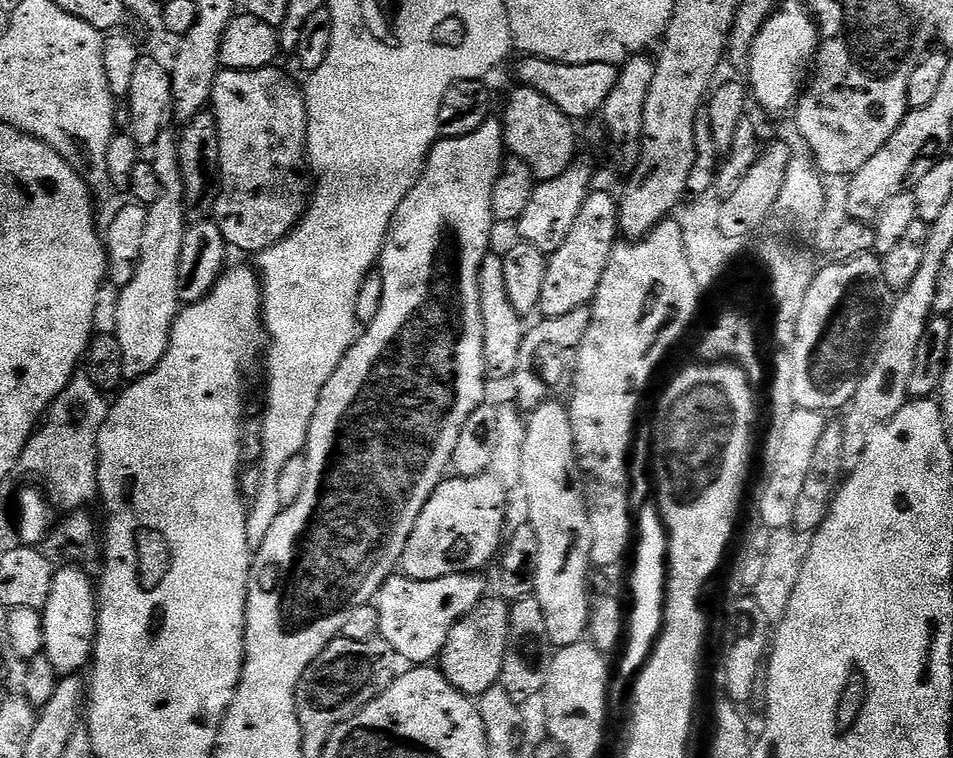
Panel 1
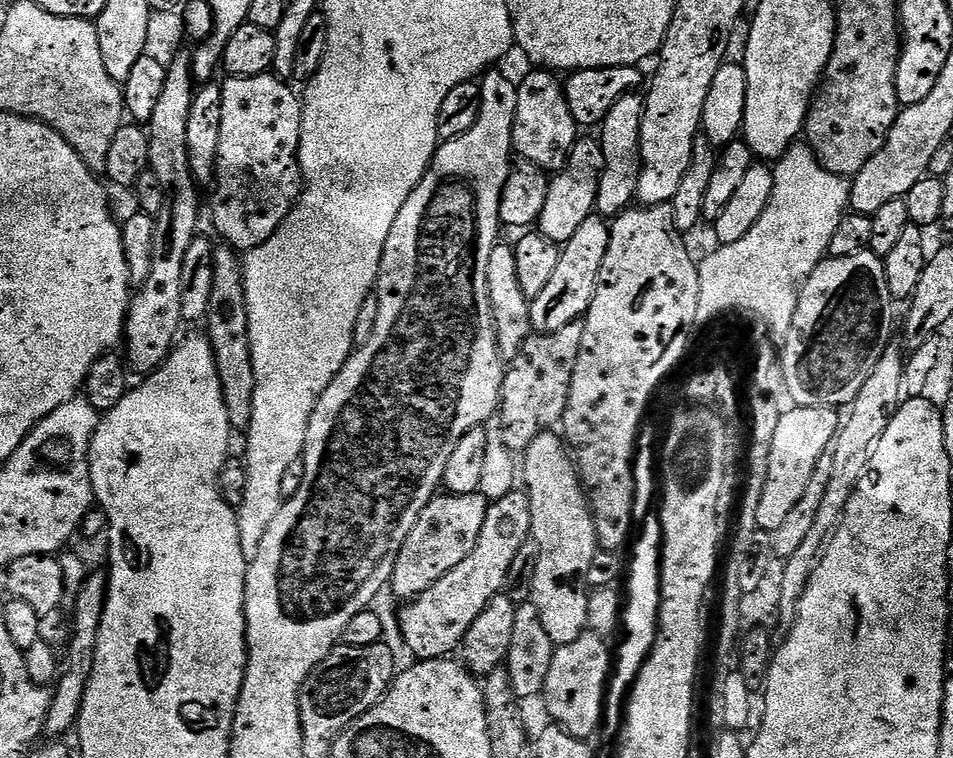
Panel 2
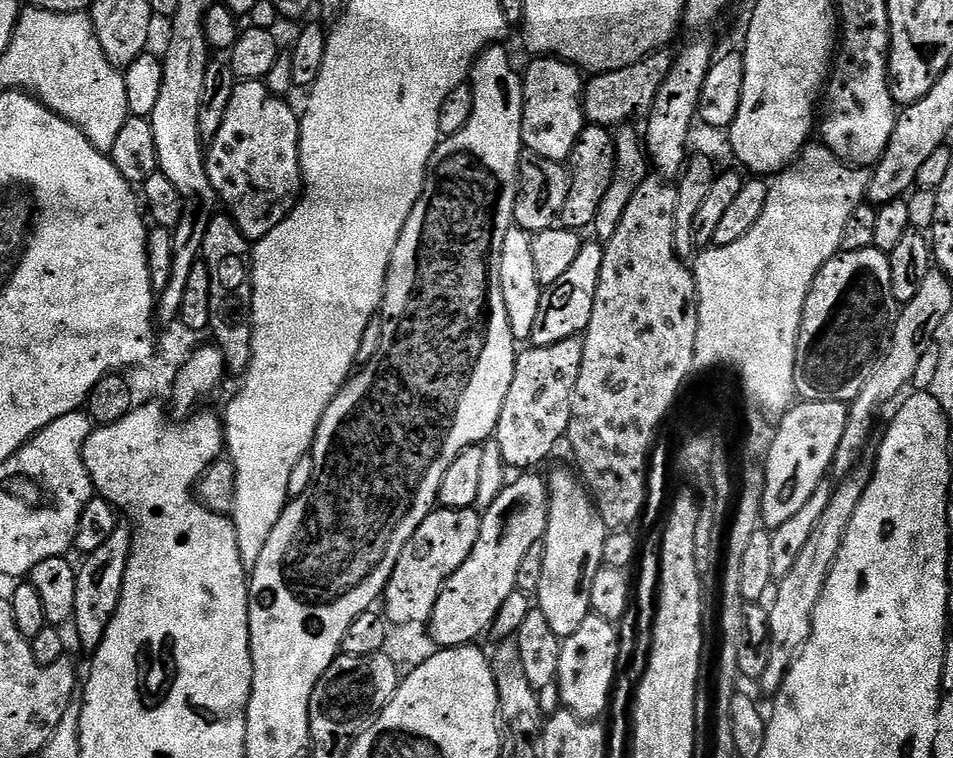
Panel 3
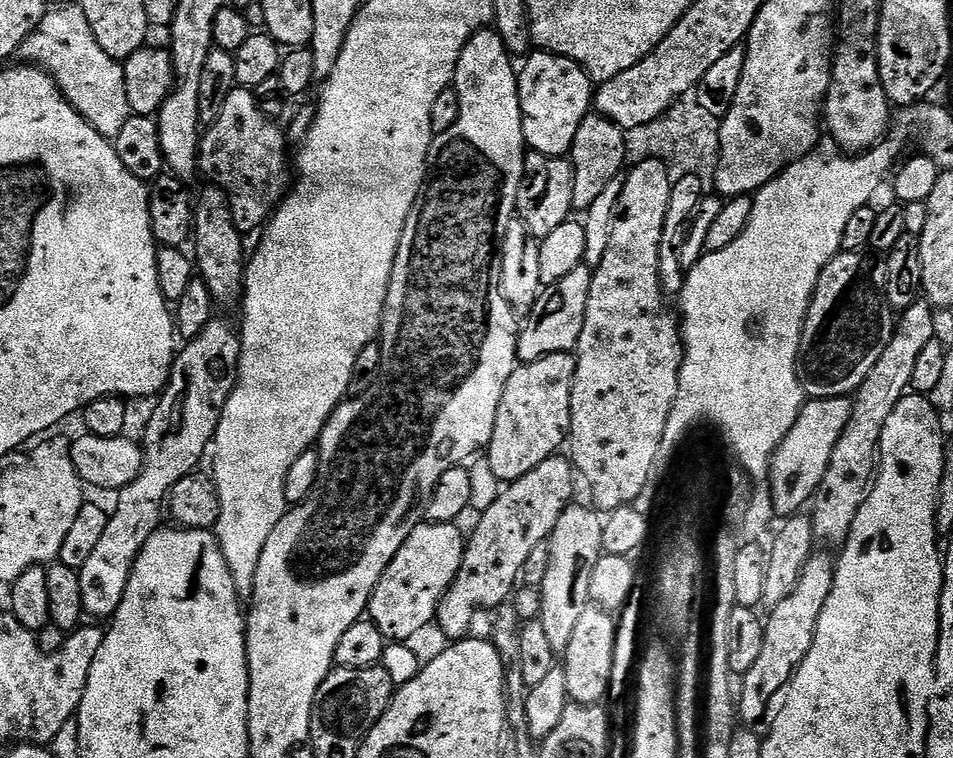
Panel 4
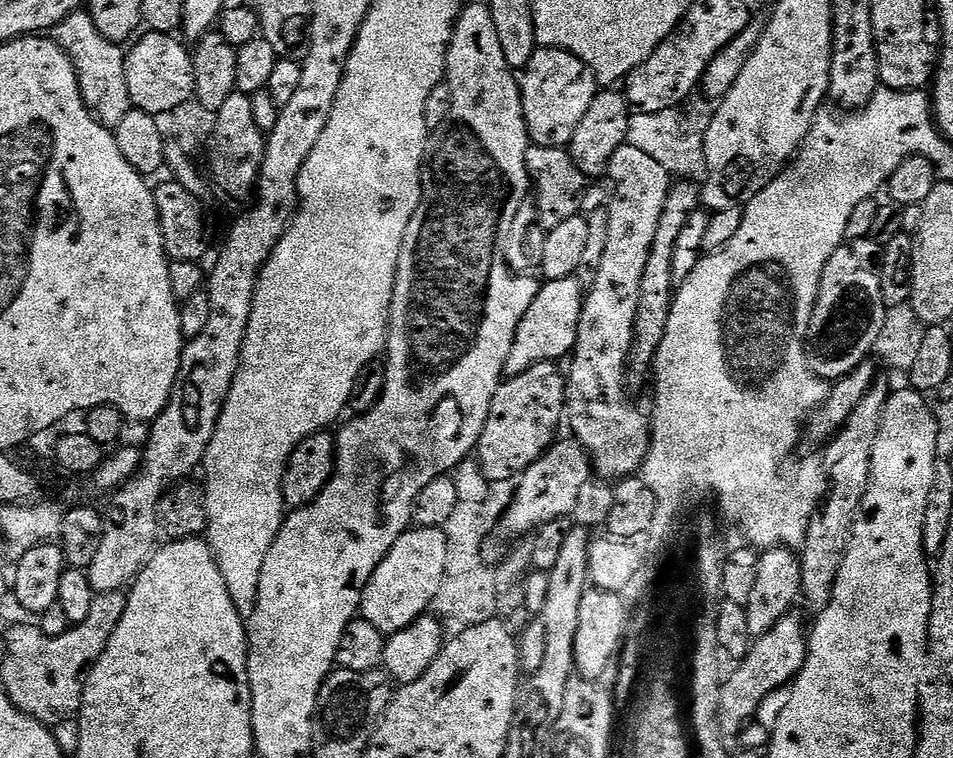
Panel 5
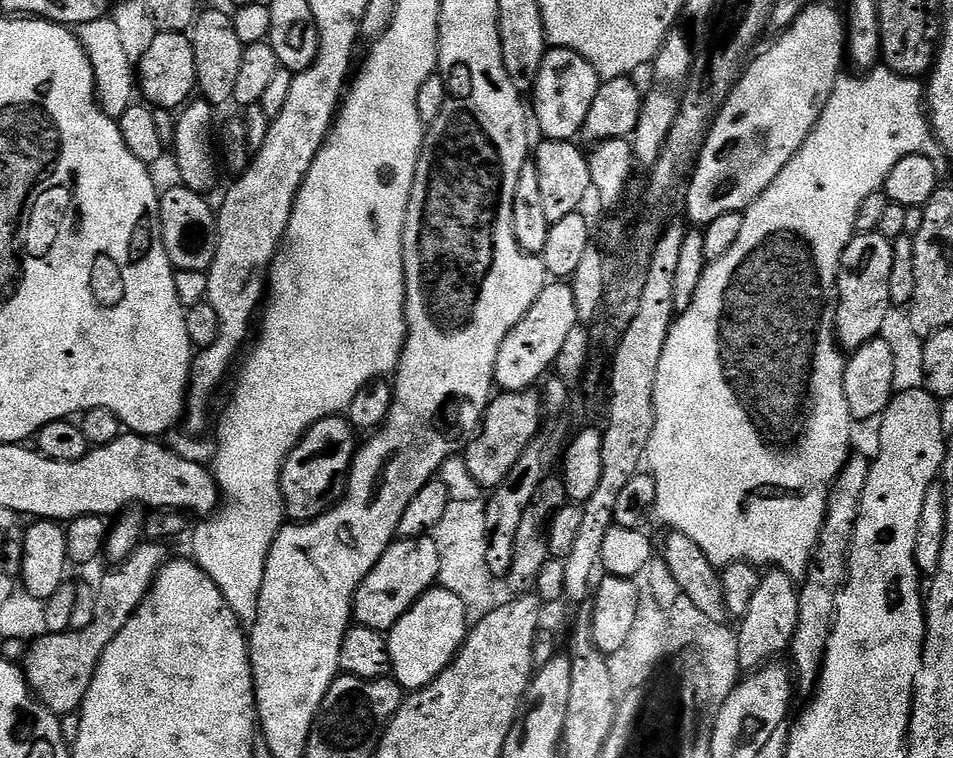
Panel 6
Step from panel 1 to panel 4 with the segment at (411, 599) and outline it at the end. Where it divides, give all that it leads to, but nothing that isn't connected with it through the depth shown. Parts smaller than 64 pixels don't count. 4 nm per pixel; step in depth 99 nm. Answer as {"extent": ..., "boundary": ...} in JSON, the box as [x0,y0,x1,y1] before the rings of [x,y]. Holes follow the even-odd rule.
{"extent":[435,454,574,641],"boundary":[[[560,454],[551,456],[546,462],[542,462],[542,466],[534,466],[534,470],[530,470],[530,474],[511,481],[501,491],[494,506],[479,513],[480,521],[477,522],[476,529],[470,532],[464,546],[462,566],[454,578],[454,582],[449,586],[448,593],[440,600],[440,609],[436,611],[435,621],[448,636],[449,641],[465,639],[471,633],[468,631],[471,630],[472,623],[476,620],[476,611],[479,608],[499,609],[507,601],[504,599],[507,596],[509,599],[513,595],[526,566],[526,558],[529,556],[530,550],[534,550],[534,546],[545,543],[551,537],[558,518],[563,514],[564,509],[573,503],[574,465],[571,459],[564,457],[563,460],[562,457],[563,455]]]}

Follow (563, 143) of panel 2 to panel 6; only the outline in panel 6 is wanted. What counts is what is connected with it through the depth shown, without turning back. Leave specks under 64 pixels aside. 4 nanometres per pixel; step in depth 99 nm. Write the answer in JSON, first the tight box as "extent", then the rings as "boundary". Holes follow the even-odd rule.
{"extent":[530,47,601,141],"boundary":[[[549,47],[542,58],[542,70],[538,70],[536,85],[530,93],[530,112],[534,124],[536,120],[540,127],[539,135],[545,140],[575,141],[583,133],[586,114],[590,114],[590,105],[594,103],[594,94],[598,94],[601,83],[594,66],[590,66],[582,54],[574,54],[574,50],[565,48]]]}

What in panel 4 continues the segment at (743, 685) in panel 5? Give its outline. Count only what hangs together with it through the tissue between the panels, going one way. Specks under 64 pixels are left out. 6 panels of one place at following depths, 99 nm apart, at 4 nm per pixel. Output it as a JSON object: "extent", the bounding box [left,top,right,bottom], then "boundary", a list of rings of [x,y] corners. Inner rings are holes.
{"extent":[738,551,834,716],"boundary":[[[817,551],[806,562],[802,574],[798,578],[798,586],[790,590],[782,602],[771,605],[769,616],[766,616],[764,626],[764,641],[762,642],[762,654],[750,666],[748,672],[743,673],[744,689],[738,692],[738,708],[741,713],[752,716],[764,708],[764,703],[771,696],[779,697],[788,682],[796,672],[796,667],[804,661],[810,646],[814,642],[814,634],[818,626],[818,618],[822,614],[822,606],[826,606],[826,598],[830,598],[830,590],[834,586],[833,557]]]}

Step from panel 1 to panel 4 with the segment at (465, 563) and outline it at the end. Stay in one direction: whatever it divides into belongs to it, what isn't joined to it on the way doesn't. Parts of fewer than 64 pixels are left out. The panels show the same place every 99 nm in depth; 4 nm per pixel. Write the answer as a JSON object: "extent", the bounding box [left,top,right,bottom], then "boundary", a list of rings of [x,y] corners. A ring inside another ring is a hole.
{"extent":[366,522,466,642],"boundary":[[[421,522],[402,542],[402,550],[394,554],[390,566],[382,574],[372,592],[366,613],[382,630],[385,641],[406,642],[425,624],[435,621],[440,600],[448,593],[458,570],[462,566],[466,532],[459,523],[433,524]]]}

